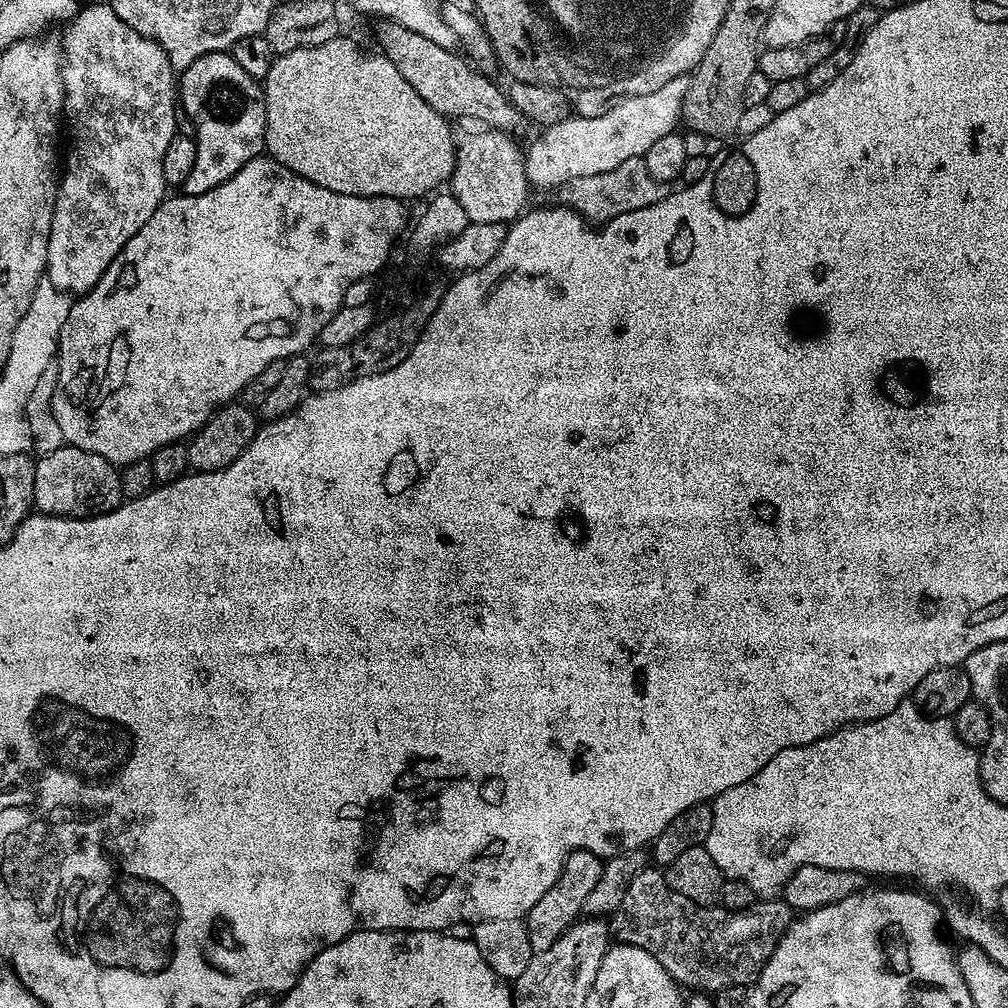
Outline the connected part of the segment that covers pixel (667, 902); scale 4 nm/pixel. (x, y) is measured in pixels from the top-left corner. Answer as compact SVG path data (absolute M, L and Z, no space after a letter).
M646 866L634 874L634 882L622 897L622 906L611 913L610 932L619 943L633 944L646 950L646 954L654 954L685 989L715 994L724 988L751 985L793 919L793 909L780 898L761 899L741 912L695 904L668 885L668 877L659 867Z

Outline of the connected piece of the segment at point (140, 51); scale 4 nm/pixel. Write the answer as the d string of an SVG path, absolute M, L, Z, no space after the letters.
M106 2L92 4L89 8L81 7L65 28L68 29L65 30L64 36L62 35L60 73L64 87L62 120L66 125L66 136L68 132L68 157L65 160L63 157L62 160L62 175L58 180L54 214L50 222L46 278L59 292L83 294L93 288L98 282L98 278L102 278L102 274L106 274L110 262L114 262L114 258L124 249L126 242L130 242L130 238L134 238L134 234L138 234L138 230L142 230L142 226L146 226L146 222L150 222L150 214L154 214L154 210L158 210L158 206L166 199L166 185L162 174L162 154L166 154L166 146L170 146L170 138L174 138L178 134L178 128L176 128L178 76L172 63L166 58L162 46L158 46L158 42L138 34L138 30L126 26L126 22L122 22L122 18L118 18L118 14L114 14L114 10Z

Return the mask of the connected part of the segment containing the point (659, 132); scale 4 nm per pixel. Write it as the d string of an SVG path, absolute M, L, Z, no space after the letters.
M679 76L672 82L666 82L666 86L659 90L616 100L612 108L598 118L582 118L573 114L567 120L547 125L541 131L544 133L524 152L529 185L533 189L555 190L562 182L570 182L570 178L606 174L606 170L614 170L614 166L622 166L622 162L630 158L643 158L658 138L677 131L688 86L689 81Z

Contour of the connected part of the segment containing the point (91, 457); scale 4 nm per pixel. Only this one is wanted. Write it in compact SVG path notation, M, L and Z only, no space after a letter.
M65 446L43 453L35 461L34 504L46 516L102 516L113 512L125 499L120 468L90 450Z

